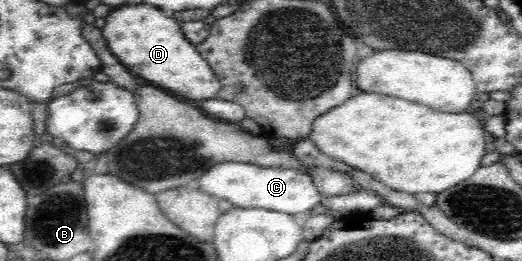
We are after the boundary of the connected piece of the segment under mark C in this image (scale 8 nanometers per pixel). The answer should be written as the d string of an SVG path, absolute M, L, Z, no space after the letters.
M232 162L214 166L212 174L204 174L200 180L200 189L218 198L230 200L236 206L270 209L284 214L294 215L310 212L324 198L315 187L312 177L296 167L263 167L252 163Z

